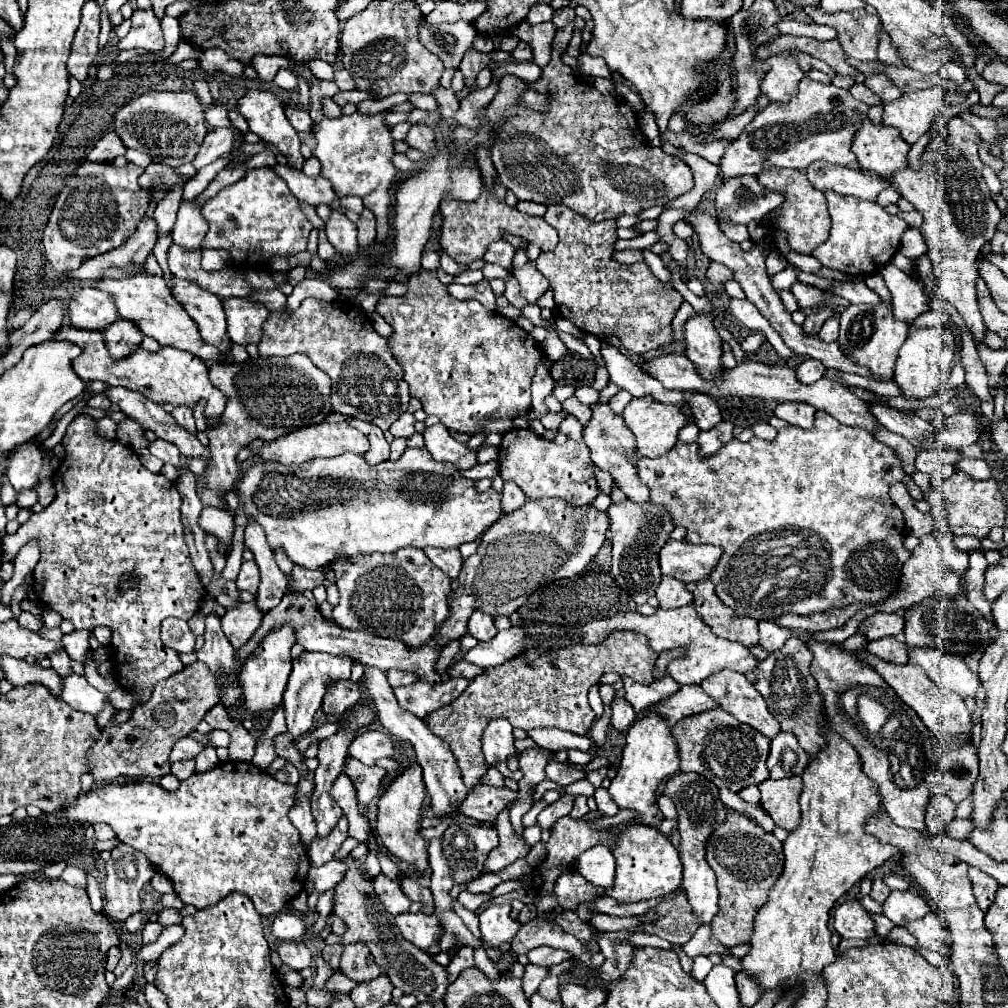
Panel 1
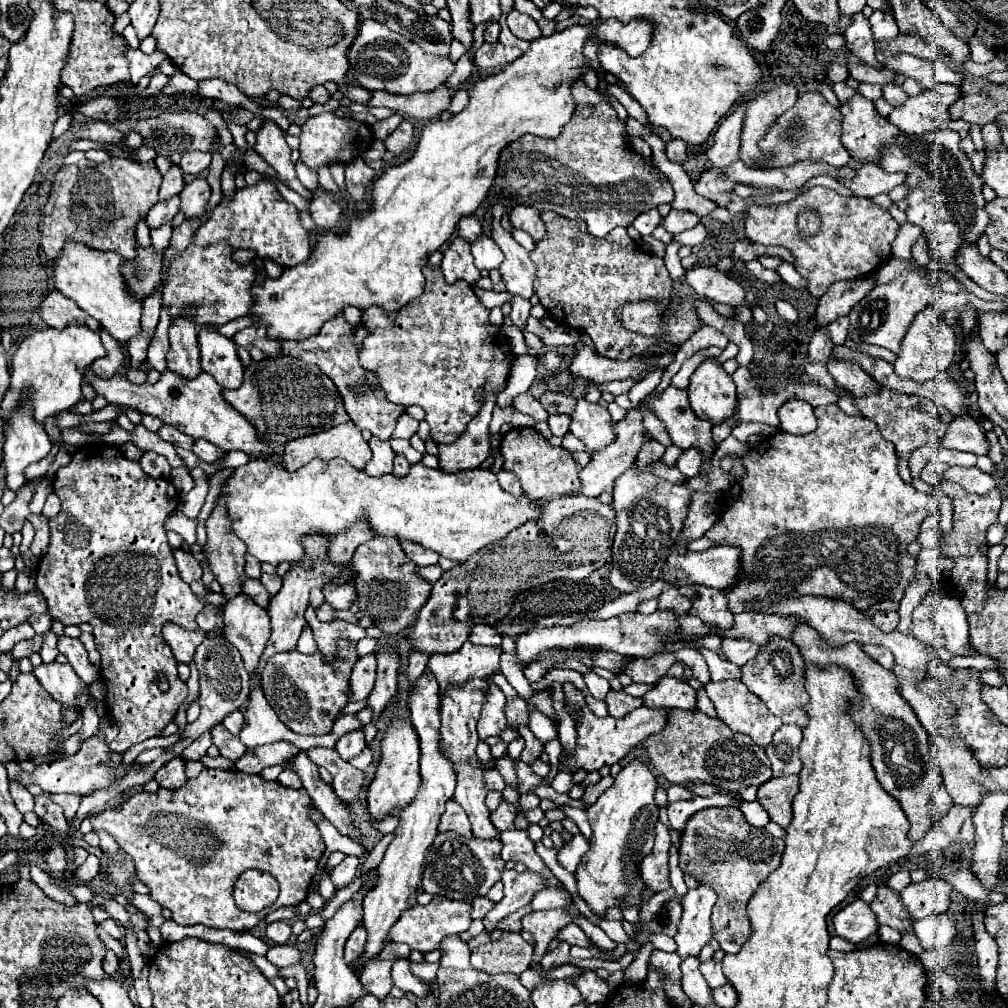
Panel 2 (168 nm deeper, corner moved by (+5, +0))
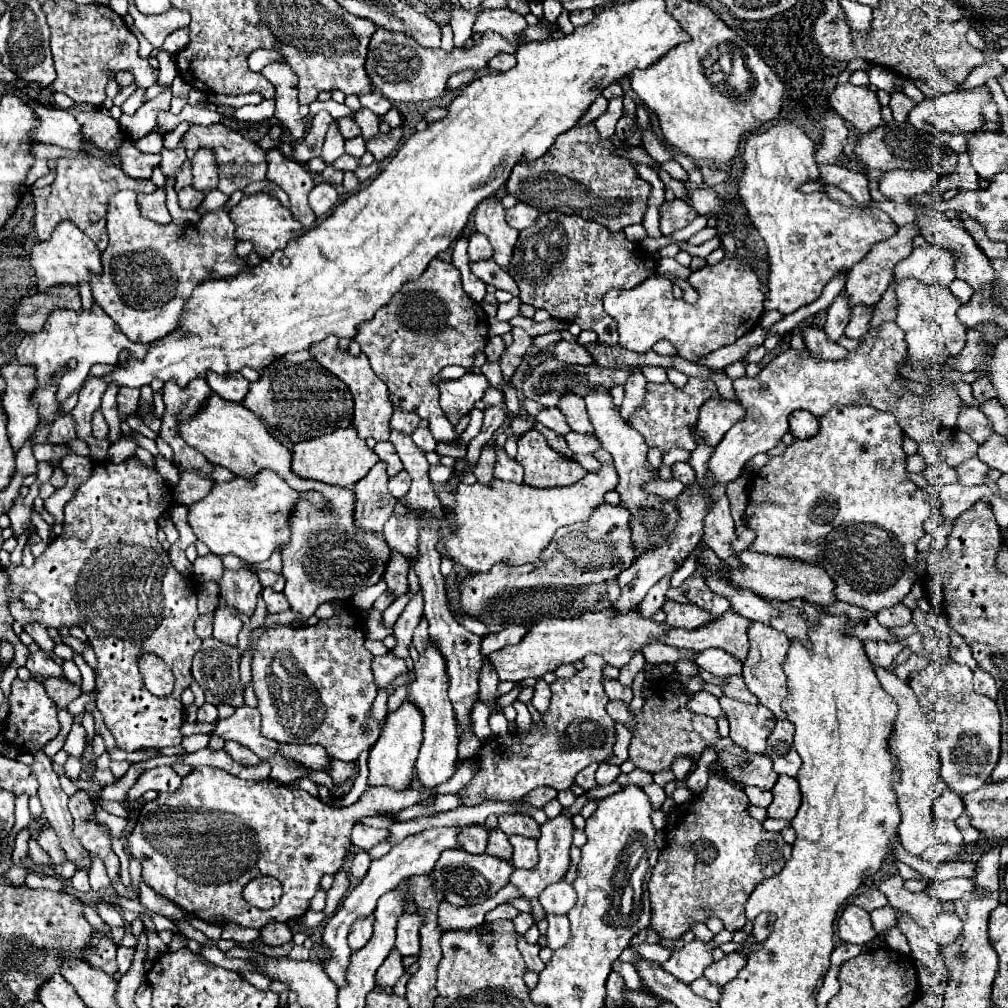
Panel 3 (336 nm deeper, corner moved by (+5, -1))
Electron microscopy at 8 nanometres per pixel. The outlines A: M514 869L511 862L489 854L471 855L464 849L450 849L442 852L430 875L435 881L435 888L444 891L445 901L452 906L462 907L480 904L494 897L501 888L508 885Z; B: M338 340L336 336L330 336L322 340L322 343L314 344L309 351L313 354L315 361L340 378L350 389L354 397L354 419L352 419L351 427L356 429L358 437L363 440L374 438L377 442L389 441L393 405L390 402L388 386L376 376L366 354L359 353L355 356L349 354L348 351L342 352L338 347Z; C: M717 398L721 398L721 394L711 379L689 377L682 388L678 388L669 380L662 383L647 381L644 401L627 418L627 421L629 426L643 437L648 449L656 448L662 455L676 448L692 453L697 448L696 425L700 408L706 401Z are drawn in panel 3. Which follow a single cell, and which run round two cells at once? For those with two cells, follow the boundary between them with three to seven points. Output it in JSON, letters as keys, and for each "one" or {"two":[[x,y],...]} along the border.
{"A":"one","B":"one","C":"one"}

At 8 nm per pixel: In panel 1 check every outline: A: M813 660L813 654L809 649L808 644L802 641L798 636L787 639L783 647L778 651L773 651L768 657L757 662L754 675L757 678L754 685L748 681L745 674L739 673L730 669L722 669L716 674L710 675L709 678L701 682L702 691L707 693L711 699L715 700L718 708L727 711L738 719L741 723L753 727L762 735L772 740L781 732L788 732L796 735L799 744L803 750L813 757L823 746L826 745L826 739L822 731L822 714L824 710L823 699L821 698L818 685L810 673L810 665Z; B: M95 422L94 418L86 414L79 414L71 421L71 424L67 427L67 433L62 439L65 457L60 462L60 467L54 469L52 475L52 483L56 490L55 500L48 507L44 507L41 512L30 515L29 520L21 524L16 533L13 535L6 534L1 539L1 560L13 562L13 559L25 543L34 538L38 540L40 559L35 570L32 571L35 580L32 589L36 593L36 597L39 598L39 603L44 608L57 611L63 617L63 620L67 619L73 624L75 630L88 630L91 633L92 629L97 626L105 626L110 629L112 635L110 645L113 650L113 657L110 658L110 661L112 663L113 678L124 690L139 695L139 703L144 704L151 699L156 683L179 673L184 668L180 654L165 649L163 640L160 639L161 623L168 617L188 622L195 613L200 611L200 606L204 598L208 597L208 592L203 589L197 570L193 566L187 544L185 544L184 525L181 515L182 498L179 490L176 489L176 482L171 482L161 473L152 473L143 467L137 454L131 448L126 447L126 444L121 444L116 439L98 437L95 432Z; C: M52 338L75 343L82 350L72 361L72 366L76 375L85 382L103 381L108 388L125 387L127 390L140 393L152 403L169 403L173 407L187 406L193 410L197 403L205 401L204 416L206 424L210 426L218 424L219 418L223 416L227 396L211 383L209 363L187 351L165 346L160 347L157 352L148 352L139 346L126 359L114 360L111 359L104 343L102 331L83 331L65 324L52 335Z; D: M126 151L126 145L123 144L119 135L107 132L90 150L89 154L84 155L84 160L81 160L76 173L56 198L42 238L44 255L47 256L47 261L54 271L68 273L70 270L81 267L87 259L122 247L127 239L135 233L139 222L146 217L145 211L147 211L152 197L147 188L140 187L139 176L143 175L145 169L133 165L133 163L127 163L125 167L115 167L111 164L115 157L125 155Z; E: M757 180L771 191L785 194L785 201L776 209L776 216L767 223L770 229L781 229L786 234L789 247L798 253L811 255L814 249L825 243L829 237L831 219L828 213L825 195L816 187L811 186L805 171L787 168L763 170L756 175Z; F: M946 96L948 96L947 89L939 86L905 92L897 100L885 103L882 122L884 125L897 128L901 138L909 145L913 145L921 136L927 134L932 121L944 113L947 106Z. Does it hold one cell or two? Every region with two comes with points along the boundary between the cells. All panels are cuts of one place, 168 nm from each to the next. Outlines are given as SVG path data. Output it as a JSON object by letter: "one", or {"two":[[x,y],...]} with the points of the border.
{"A":{"two":[[754,685],[767,708],[782,731]]},"B":"one","C":"one","D":{"two":[[84,160],[99,163],[107,162],[110,164]]},"E":"one","F":"one"}

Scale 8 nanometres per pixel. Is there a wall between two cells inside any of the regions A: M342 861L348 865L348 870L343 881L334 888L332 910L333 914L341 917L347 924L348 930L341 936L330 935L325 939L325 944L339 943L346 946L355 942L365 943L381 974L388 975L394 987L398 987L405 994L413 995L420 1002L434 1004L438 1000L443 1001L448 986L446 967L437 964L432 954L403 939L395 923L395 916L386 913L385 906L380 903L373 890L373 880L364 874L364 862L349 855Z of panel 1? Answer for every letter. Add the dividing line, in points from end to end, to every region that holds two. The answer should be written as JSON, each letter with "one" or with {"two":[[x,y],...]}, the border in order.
{"A":"one"}

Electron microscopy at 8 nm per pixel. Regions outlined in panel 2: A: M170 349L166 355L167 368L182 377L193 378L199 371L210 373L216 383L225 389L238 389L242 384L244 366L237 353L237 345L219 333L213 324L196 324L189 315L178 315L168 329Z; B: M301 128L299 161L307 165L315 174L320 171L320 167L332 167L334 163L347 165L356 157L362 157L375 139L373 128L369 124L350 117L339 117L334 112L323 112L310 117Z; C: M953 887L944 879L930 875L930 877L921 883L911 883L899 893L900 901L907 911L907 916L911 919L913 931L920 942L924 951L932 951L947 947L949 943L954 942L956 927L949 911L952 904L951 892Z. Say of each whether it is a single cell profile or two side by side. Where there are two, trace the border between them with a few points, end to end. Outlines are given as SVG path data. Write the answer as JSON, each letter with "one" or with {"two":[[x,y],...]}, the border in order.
{"A":{"two":[[199,324],[196,330],[196,340],[199,348],[201,370]]},"B":"one","C":{"two":[[944,913],[924,916],[913,924]]}}

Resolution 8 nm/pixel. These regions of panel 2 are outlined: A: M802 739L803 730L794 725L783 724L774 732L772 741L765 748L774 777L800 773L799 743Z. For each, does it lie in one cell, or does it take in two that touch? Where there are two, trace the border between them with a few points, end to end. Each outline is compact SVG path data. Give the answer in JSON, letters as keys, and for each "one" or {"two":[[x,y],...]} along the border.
{"A":"one"}

